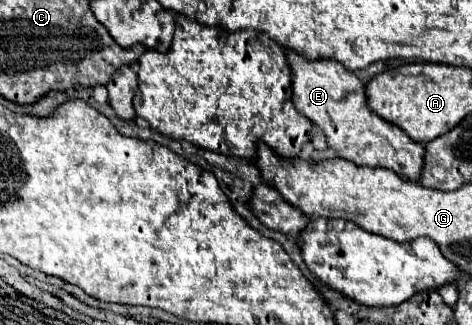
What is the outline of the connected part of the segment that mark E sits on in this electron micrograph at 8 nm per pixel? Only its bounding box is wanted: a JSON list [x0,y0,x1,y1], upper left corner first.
[284,50,424,182]

